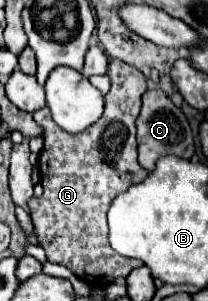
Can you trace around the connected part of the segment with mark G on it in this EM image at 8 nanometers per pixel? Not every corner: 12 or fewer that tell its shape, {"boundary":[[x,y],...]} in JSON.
{"boundary":[[108,62],[102,118],[48,108],[28,202],[50,262],[90,284],[142,266],[108,246],[112,198],[148,176],[134,126],[146,76]]}

